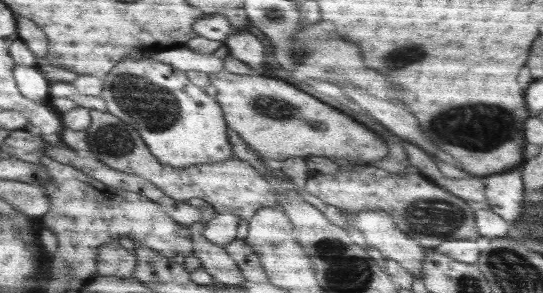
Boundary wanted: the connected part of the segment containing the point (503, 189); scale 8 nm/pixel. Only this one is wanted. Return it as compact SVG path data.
M522 166L504 174L488 175L488 183L485 185L485 201L490 204L492 212L496 212L508 222L516 222L520 216L523 216L524 184L520 174L522 174Z

